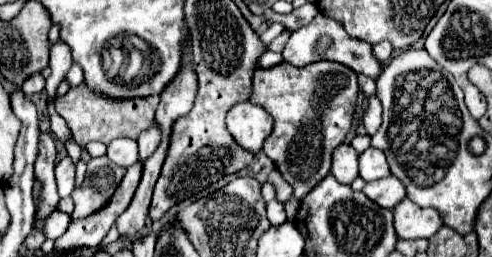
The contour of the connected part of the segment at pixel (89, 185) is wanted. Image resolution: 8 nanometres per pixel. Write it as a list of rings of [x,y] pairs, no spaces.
[[[107,157],[91,159],[87,163],[87,175],[83,183],[71,193],[75,201],[75,211],[71,219],[73,221],[83,219],[95,213],[97,209],[101,209],[115,193],[123,175],[125,175],[125,167],[117,167],[115,163],[109,163]]]

